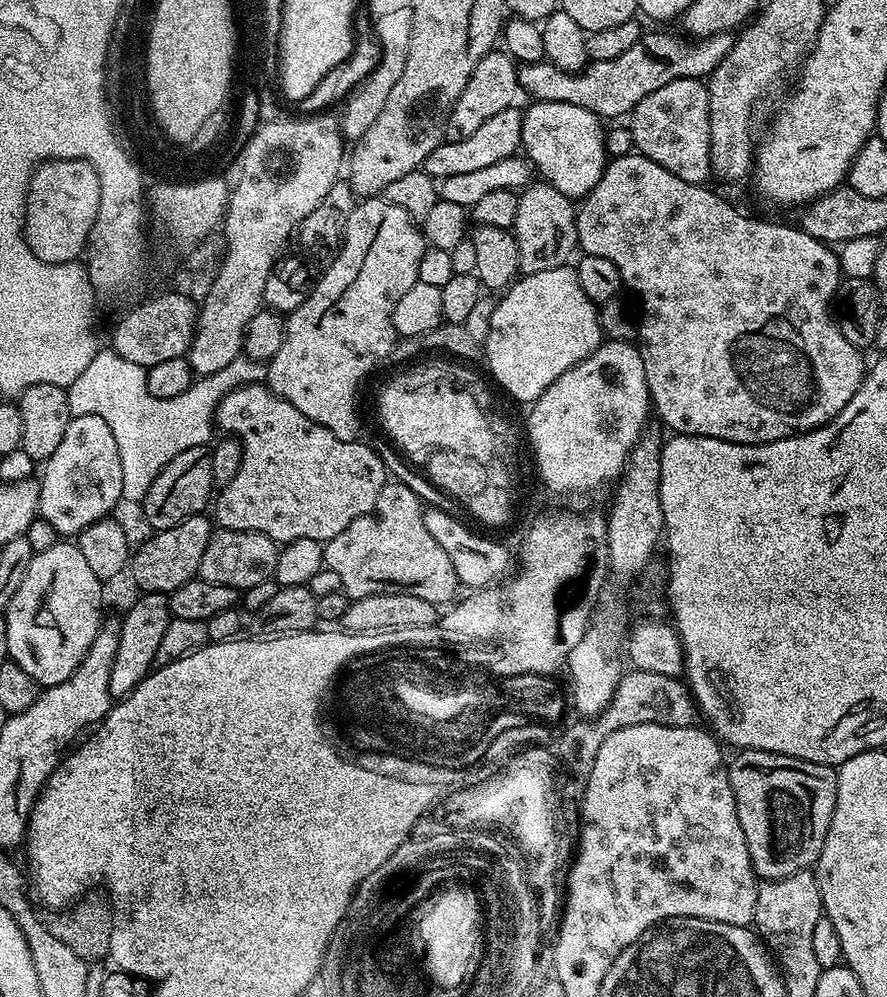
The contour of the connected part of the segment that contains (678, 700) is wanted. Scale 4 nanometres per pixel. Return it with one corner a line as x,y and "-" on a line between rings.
650,670
625,671
605,709
596,717
577,720
578,722
570,725
562,734
562,748
558,750
558,754
566,767
566,782
569,789
579,790
581,794
585,794
586,782
589,781
590,771
594,768
598,749
614,730
643,724
690,728
697,720
696,702
683,679
666,674
654,674

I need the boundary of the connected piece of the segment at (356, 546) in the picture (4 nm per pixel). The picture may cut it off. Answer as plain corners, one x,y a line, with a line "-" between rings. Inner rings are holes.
385,482
382,490
378,490
374,510
354,518
342,534
334,534
324,544
324,566
338,574
342,581
340,591
347,594
349,601
379,592
415,594
437,606
457,599
454,562
450,562
446,550
426,530
424,513
414,490
399,482

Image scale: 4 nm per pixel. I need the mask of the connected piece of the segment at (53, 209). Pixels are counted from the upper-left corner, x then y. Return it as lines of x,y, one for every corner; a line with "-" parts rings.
46,160
36,167
28,183
28,201
24,211
24,237
30,250
42,262
70,264
85,255
88,235
100,208
100,183
92,164
85,160

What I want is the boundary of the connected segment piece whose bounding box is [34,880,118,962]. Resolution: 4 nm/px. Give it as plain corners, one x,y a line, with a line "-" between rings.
102,882
85,883
84,889
76,896
71,896
55,906
47,902
35,903
36,914
40,921
50,930
54,938
66,942
74,954
78,954
89,962
100,962
105,959
110,950
110,934
114,934
114,926
117,923
118,908
115,903
115,896
112,896
110,885

